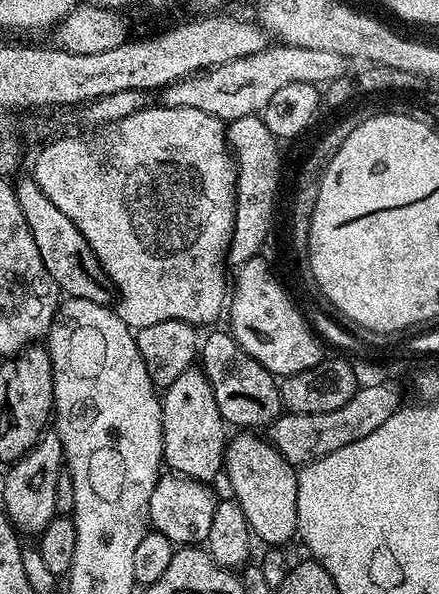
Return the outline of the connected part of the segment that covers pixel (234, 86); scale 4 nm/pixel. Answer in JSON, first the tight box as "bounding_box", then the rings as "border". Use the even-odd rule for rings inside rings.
{"bounding_box":[158,42,349,122],"border":[[[282,42],[274,46],[233,62],[225,62],[216,68],[194,72],[183,80],[168,84],[158,93],[158,103],[164,108],[205,110],[205,114],[213,114],[219,120],[230,122],[262,113],[269,98],[273,98],[281,86],[289,86],[289,82],[326,86],[348,75],[349,61],[341,54],[332,54],[330,50],[309,50],[305,46]]]}

